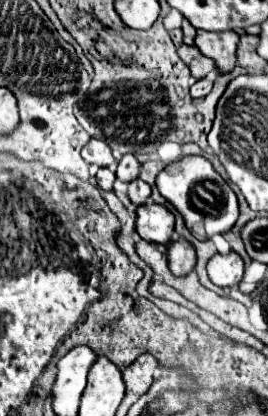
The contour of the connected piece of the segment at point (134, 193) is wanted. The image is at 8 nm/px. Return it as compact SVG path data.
M136 178L132 184L128 184L128 198L136 206L148 202L148 198L150 198L150 186L146 182L142 182L140 178Z

